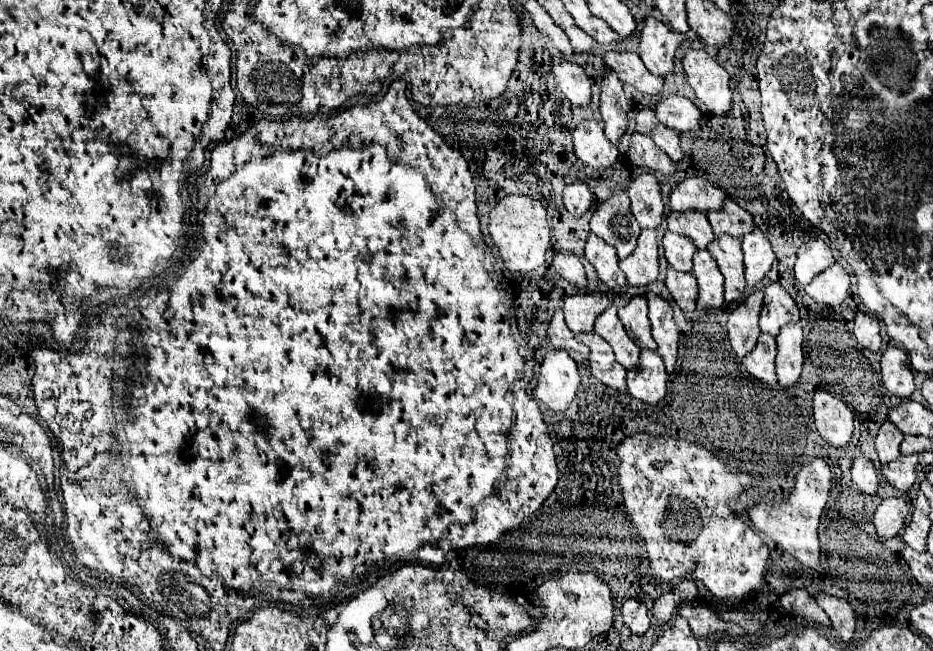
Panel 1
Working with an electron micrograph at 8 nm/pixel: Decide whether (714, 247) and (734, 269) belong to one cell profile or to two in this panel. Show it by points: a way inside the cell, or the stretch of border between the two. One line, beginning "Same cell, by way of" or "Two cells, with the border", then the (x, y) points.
Same cell, by way of (730, 271)

